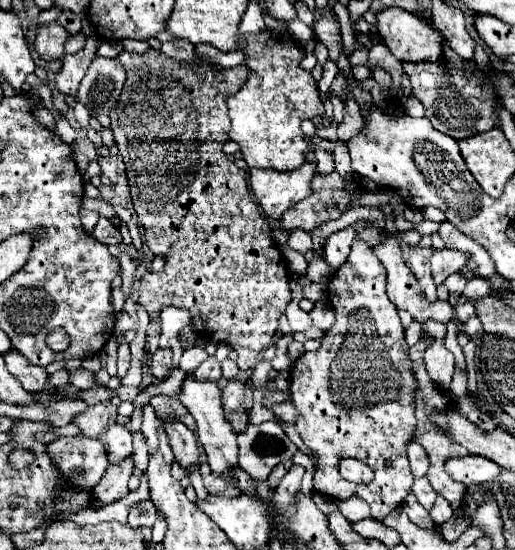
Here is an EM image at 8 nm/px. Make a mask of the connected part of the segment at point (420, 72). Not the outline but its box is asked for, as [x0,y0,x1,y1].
[403,40,495,141]

